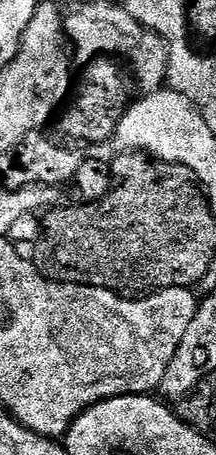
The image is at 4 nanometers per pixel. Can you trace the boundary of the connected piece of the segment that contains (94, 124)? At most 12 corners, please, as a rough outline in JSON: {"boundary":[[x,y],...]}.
{"boundary":[[112,57],[85,66],[59,116],[84,143],[109,142],[130,106]]}

